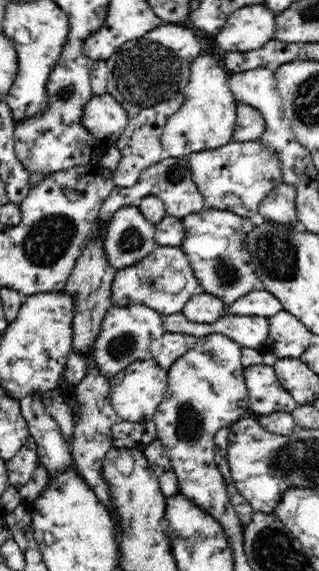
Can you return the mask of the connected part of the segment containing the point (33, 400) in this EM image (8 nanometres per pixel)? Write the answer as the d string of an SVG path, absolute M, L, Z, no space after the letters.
M26 395L19 404L30 438L36 442L39 463L47 469L49 477L66 471L73 465L72 454L59 423L47 412L42 395Z

